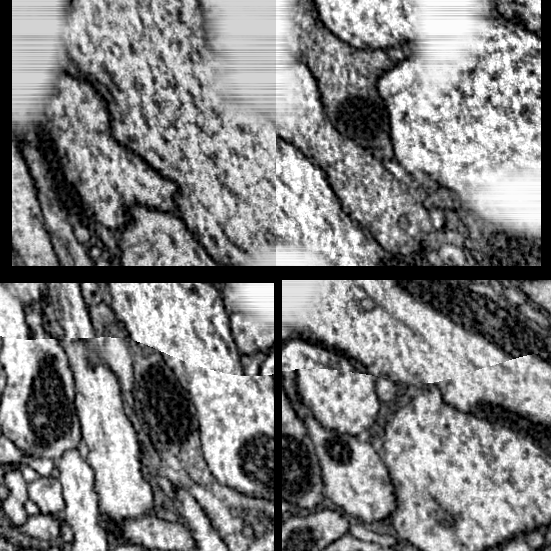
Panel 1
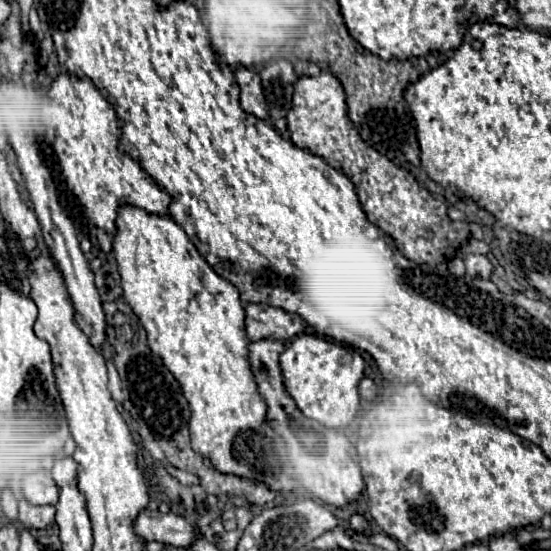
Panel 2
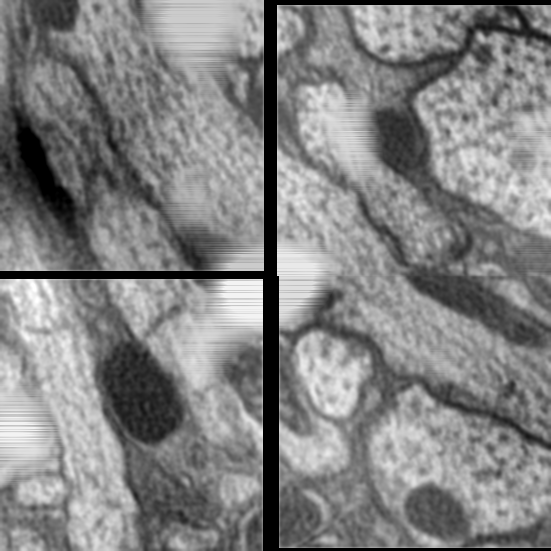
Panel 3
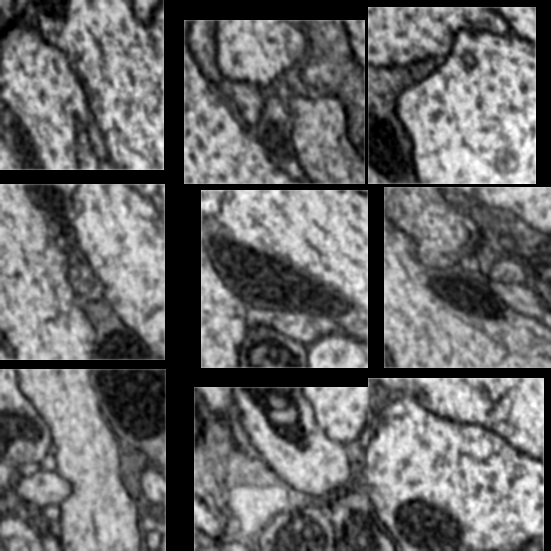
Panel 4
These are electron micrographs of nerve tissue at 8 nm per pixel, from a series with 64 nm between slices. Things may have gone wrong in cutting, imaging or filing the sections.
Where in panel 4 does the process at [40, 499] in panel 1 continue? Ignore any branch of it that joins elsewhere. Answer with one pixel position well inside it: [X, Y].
[45, 489]

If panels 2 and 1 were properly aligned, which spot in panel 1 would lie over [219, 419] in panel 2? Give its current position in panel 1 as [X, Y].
[231, 427]

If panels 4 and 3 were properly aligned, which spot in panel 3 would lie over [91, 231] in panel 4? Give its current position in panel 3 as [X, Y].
[98, 234]

